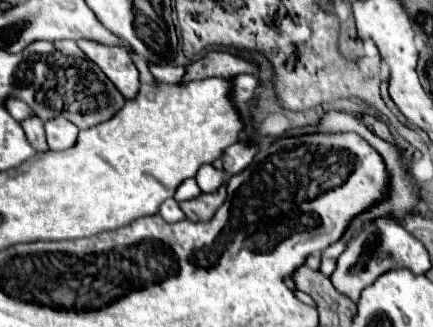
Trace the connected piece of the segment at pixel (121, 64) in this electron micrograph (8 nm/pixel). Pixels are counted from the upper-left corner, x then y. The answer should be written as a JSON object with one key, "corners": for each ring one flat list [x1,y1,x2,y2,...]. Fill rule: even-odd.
{"corners":[[79,40,77,44,79,44,79,48,105,72,105,76,119,88,119,92,121,92,127,100,131,100,131,98,137,94,137,90,139,90,139,70,135,68,135,64,133,64,129,52,127,52,123,46,113,46,113,48,109,48,109,46,105,46,105,44,93,44,93,40]]}

